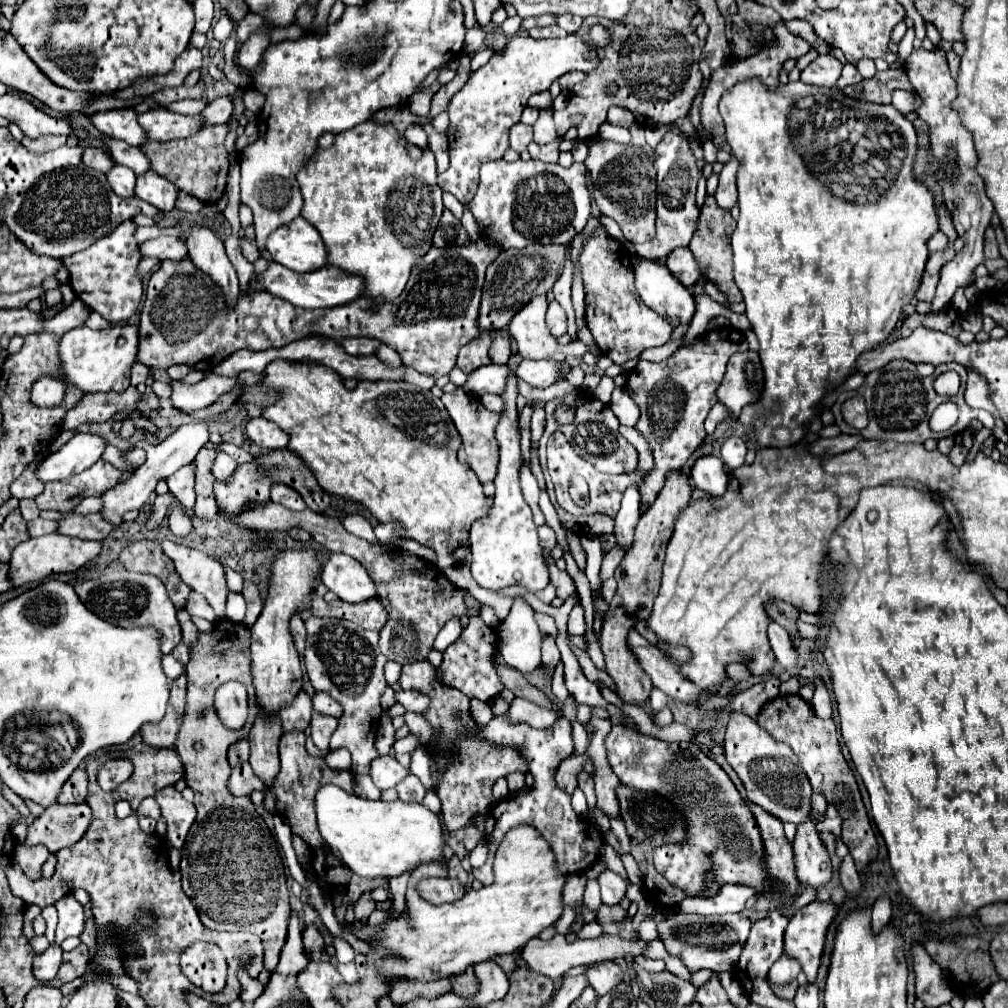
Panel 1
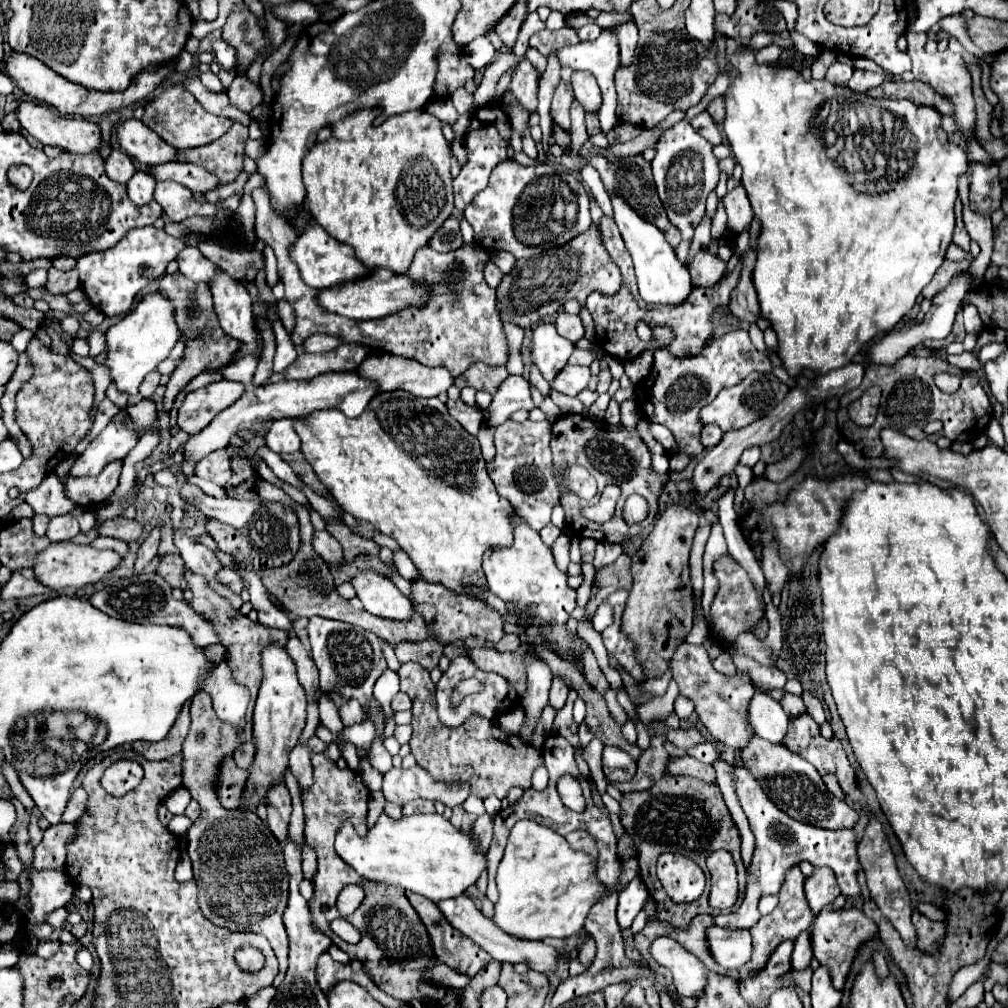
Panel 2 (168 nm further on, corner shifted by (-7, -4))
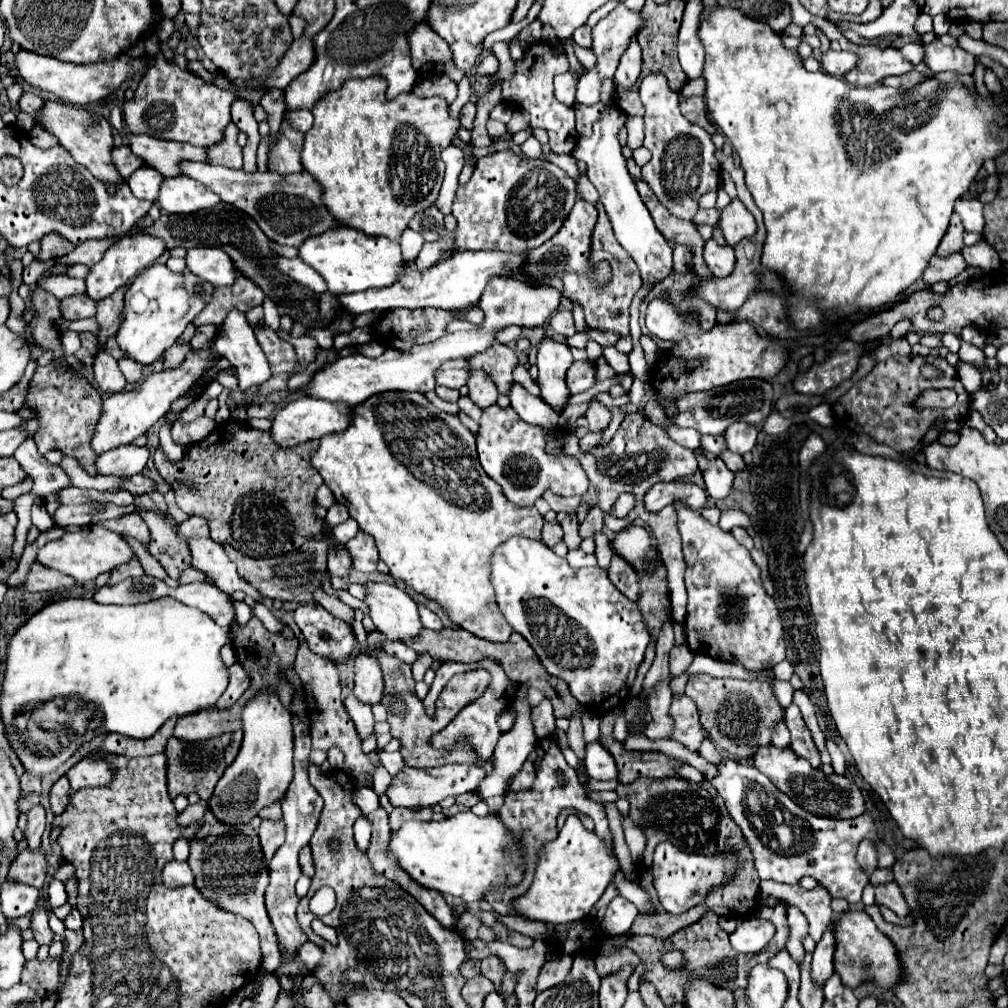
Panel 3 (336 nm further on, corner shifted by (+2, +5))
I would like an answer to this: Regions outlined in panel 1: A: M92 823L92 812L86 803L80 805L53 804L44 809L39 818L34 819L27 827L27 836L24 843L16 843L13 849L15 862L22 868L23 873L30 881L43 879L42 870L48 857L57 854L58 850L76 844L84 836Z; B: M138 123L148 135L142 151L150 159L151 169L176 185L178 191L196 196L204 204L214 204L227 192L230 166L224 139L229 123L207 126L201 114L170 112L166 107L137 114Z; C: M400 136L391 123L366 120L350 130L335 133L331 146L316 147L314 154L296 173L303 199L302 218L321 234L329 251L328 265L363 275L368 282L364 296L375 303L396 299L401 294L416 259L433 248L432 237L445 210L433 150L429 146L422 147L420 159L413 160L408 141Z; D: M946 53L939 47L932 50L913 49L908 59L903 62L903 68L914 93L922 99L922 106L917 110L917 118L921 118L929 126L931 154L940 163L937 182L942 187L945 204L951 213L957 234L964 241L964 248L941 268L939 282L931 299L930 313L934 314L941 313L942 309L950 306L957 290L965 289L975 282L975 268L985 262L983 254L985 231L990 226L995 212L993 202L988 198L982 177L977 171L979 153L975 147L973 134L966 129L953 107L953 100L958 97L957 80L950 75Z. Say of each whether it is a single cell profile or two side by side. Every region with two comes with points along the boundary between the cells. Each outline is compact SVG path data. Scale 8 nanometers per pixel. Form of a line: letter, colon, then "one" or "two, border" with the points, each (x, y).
A: two, border (23, 844), (27, 846), (41, 844), (49, 851), (50, 855)
B: two, border (205, 125), (196, 133), (187, 137), (165, 141), (148, 139)
C: one
D: one

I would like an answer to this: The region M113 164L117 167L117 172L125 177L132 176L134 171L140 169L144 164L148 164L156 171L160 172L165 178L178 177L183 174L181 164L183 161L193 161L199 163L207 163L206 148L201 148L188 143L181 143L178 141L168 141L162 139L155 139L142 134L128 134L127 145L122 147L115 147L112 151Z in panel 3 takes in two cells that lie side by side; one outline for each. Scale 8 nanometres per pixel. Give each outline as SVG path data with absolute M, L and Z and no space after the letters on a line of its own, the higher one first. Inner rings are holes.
M128 134L127 145L156 171L165 178L178 177L183 174L183 161L207 163L206 148L188 143L155 139L142 134Z
M128 145L115 147L112 151L112 158L114 166L117 167L117 172L126 180L132 176L134 171L145 164L145 161L141 160L141 157L137 157Z

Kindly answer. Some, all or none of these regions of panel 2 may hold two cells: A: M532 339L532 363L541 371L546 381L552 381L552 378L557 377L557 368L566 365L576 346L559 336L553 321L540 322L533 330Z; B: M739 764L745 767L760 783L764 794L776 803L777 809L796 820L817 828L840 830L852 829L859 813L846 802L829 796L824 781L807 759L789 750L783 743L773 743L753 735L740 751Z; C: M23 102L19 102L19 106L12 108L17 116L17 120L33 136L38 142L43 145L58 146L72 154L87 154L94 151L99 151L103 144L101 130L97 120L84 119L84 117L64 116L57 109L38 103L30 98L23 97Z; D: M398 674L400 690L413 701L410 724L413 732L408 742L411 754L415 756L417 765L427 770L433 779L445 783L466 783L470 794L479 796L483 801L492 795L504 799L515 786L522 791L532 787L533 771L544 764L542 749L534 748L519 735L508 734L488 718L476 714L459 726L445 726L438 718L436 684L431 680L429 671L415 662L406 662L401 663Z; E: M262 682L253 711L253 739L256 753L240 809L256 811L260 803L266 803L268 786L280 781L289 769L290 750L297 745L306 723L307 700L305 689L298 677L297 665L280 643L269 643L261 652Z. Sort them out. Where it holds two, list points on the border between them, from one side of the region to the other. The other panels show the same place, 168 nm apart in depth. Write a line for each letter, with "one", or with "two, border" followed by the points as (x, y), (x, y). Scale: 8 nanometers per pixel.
A: one
B: one
C: one
D: one
E: one

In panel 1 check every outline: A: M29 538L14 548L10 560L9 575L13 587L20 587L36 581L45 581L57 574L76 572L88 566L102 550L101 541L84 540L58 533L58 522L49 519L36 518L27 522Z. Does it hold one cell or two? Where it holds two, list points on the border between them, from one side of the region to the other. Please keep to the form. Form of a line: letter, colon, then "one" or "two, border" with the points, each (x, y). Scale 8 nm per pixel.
A: two, border (56, 532), (42, 534), (29, 537)

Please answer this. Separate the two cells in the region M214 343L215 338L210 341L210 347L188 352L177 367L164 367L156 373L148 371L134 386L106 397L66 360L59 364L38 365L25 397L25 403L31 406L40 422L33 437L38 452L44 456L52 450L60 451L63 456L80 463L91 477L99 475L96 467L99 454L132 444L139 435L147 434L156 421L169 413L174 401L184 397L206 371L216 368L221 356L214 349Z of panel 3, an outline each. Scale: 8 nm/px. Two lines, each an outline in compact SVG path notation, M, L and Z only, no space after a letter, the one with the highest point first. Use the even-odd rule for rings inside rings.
M215 338L210 341L210 347L192 349L177 367L164 367L156 373L148 371L134 386L130 386L124 391L106 395L101 417L97 421L95 432L93 432L91 445L94 451L98 454L105 453L109 449L120 447L120 445L132 444L139 435L147 434L156 421L169 413L170 406L174 401L184 397L206 371L216 368L216 363L220 361L221 356L214 349L214 343Z
M66 360L59 364L36 367L30 383L25 403L29 404L39 418L40 426L33 437L38 452L44 456L52 450L60 451L63 456L71 457L80 463L81 468L91 477L99 475L96 460L99 456L92 447L93 432L102 412L105 395L96 385L90 384L83 373L74 370Z

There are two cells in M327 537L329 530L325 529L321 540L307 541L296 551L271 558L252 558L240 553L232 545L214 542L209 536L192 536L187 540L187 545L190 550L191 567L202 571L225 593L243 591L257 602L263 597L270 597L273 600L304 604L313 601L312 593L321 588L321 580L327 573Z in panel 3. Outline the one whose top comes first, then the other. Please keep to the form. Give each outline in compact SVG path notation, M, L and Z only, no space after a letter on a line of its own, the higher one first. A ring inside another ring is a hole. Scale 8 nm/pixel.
M325 529L321 540L307 541L296 551L271 558L252 558L228 544L223 544L223 549L233 564L236 564L240 577L248 584L255 586L263 597L304 604L313 601L312 593L321 588L321 580L327 573L327 557L329 555L327 537L329 537L329 530Z
M192 536L187 540L187 545L190 550L191 567L202 571L219 589L228 594L243 591L257 602L263 599L255 586L240 577L236 564L233 564L224 551L223 544L214 542L209 536Z

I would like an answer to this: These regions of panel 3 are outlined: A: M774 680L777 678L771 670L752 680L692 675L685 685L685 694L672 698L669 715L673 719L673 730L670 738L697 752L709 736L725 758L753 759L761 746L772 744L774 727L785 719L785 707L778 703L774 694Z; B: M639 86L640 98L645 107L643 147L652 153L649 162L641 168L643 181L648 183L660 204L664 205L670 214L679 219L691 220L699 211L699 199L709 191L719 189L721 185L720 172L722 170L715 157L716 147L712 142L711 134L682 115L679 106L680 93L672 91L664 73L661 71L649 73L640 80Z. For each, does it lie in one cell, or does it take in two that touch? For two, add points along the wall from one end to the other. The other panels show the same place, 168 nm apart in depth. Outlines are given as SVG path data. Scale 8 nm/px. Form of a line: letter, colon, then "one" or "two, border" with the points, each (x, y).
A: two, border (685, 693), (696, 705), (699, 722), (707, 735)
B: one

